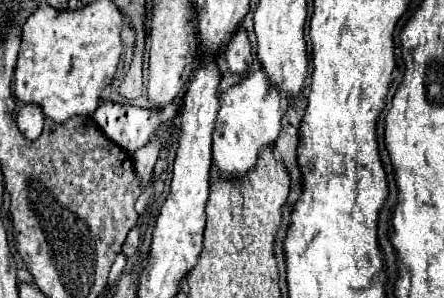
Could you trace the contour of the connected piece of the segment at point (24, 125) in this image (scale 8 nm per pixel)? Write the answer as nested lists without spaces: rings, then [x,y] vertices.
[[[33,103],[23,105],[17,113],[17,127],[27,139],[37,139],[41,135],[43,121],[45,121],[45,115],[43,115],[41,107],[33,105]]]

